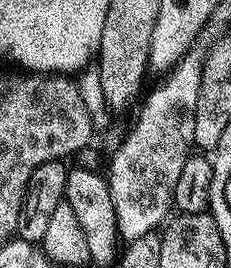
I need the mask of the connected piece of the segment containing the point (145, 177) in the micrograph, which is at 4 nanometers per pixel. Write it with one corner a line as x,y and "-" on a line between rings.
193,53
186,55
162,78
165,80
146,99
125,144
110,163
108,160
107,178
122,240
141,237
160,228
173,207
173,190
179,173
195,151
195,105
199,101
201,84
201,59
195,56

